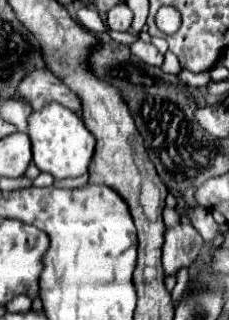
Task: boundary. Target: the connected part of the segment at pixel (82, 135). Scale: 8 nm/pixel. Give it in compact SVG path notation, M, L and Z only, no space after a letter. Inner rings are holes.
M51 102L41 110L33 110L29 116L27 134L31 138L33 162L41 172L49 172L53 178L77 178L89 170L95 138L73 110L57 102Z

